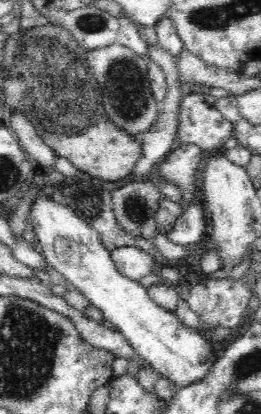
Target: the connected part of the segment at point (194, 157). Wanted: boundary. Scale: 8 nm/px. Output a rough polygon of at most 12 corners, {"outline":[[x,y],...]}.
{"outline":[[179,144],[159,165],[159,177],[197,193],[203,150]]}

